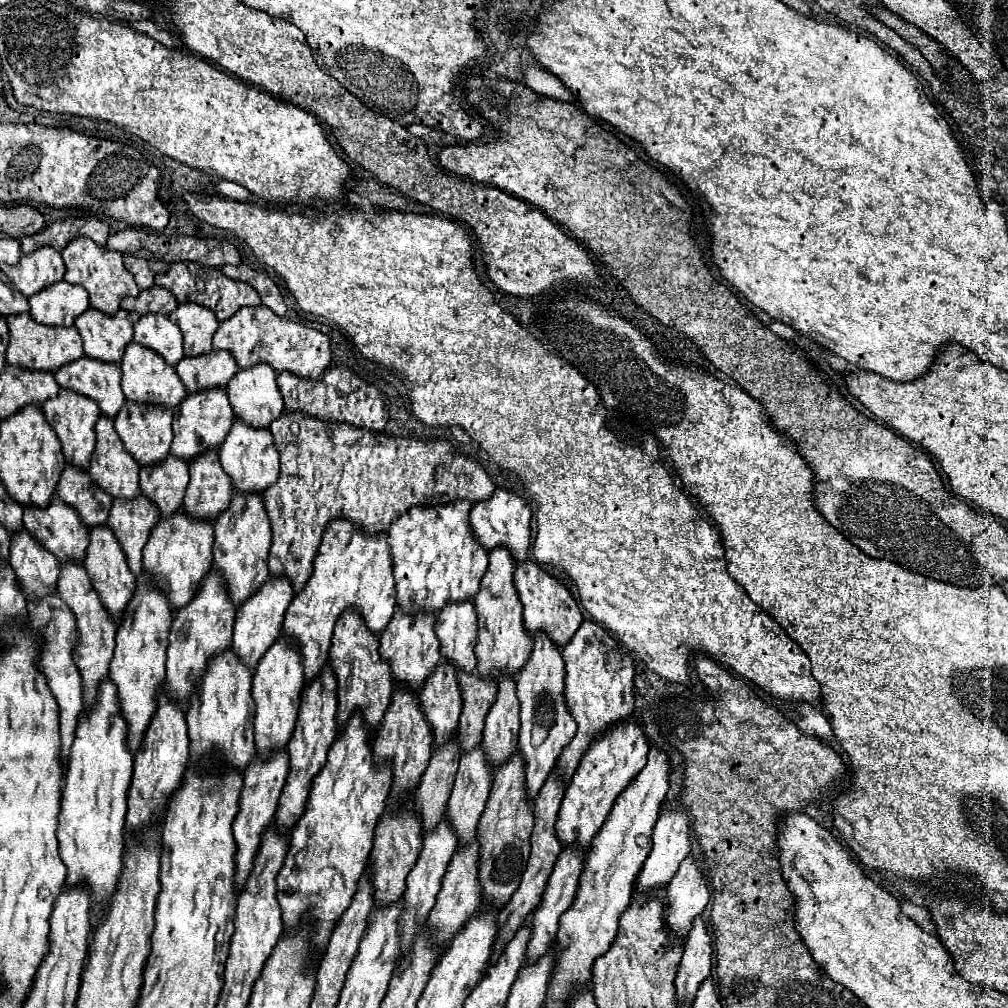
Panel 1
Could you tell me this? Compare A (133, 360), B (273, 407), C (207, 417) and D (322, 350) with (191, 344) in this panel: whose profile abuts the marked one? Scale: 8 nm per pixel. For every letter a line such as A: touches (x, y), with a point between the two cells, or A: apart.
A: apart
B: apart
C: apart
D: touches (213, 334)

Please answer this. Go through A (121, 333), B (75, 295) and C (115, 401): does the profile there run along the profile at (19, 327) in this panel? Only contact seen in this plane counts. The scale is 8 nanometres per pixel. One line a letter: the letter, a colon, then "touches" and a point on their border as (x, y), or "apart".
A: touches (80, 338)
B: touches (47, 324)
C: touches (68, 363)

